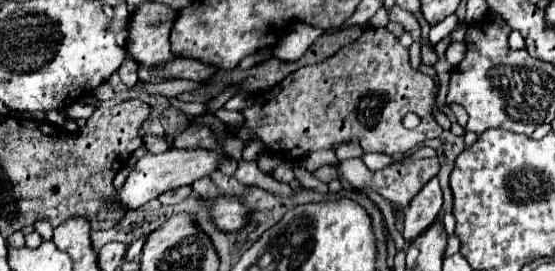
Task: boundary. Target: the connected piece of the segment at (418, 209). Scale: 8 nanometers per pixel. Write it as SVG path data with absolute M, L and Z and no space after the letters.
M430 179L424 189L410 201L410 205L404 209L404 239L406 243L414 241L418 235L422 235L428 227L436 223L442 209L442 191L438 185L438 179Z

